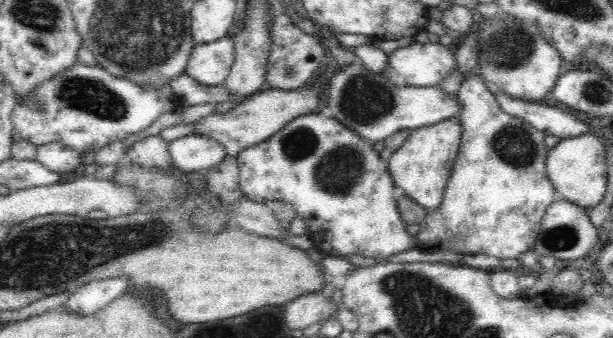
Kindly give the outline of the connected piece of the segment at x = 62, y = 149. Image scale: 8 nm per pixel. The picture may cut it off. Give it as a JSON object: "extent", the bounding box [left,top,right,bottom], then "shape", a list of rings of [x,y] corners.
{"extent":[35,141,82,173],"shape":[[[57,141],[37,145],[35,160],[56,173],[76,172],[82,162],[79,151]]]}

